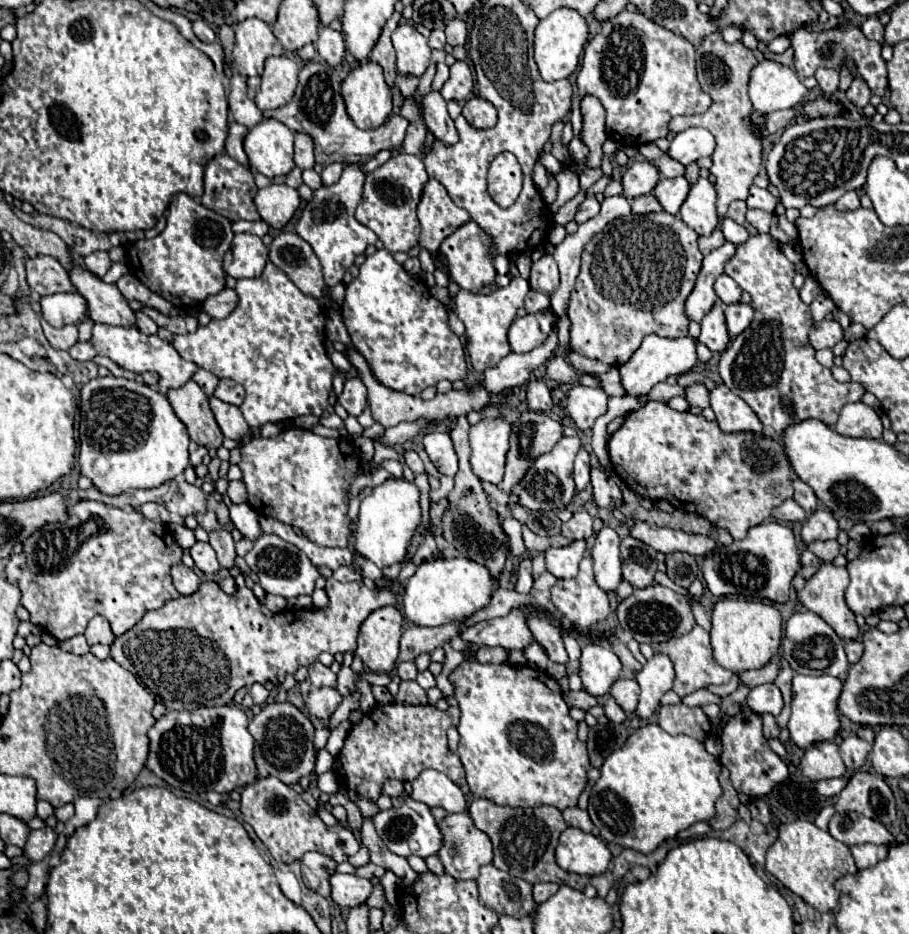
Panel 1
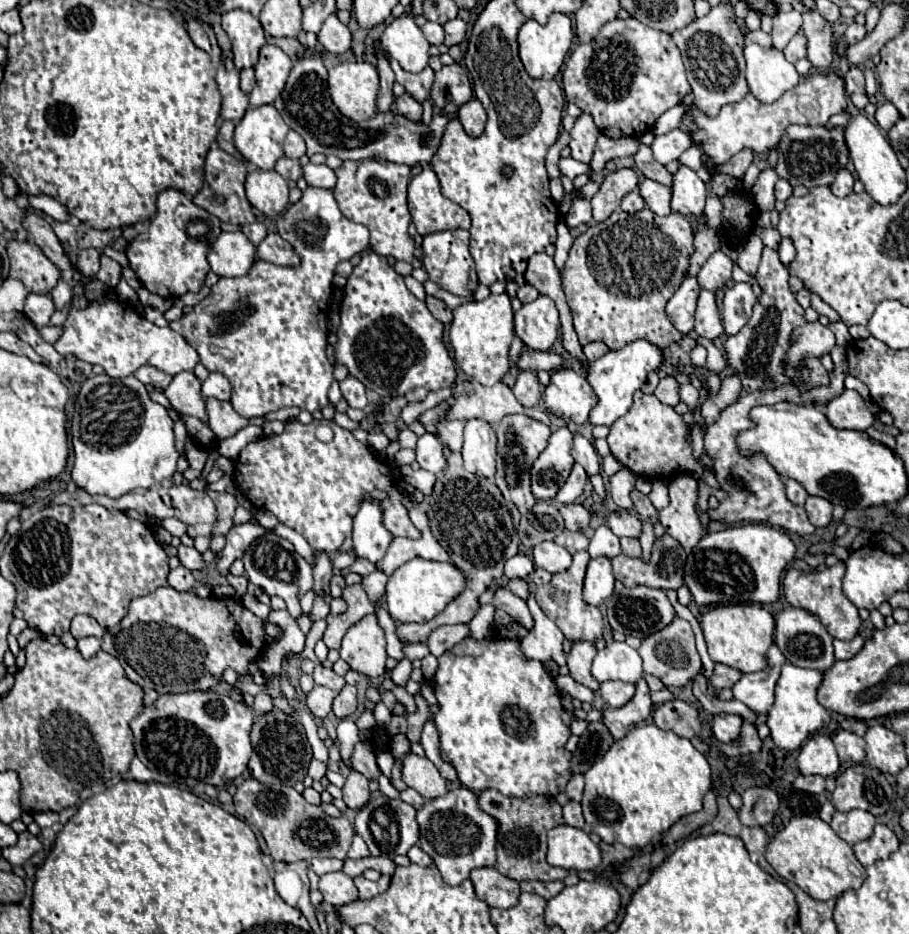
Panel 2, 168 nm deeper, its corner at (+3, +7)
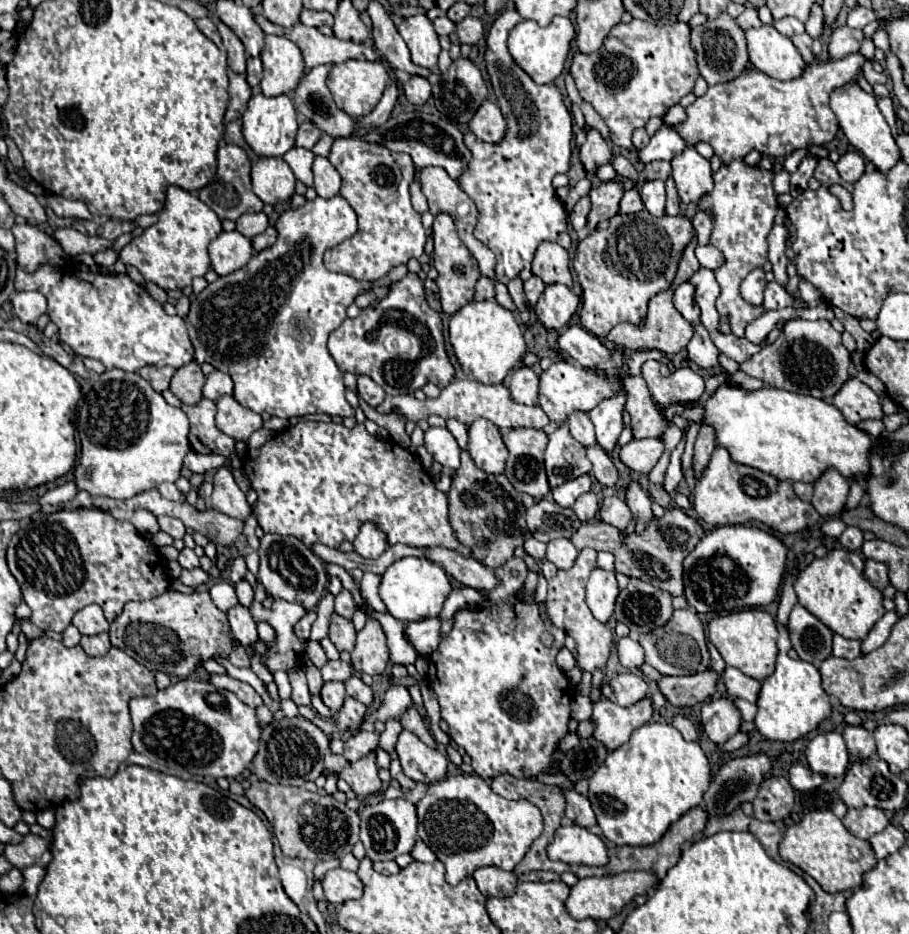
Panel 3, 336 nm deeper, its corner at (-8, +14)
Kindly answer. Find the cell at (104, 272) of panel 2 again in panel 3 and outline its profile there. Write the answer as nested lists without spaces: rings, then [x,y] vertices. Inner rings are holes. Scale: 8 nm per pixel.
[[[56,228],[52,232],[52,238],[62,246],[64,254],[68,256],[80,256],[80,254],[96,254],[100,250],[106,250],[108,246],[112,246],[112,242],[108,242],[106,238],[100,236],[88,236],[88,234],[80,234],[74,228]]]

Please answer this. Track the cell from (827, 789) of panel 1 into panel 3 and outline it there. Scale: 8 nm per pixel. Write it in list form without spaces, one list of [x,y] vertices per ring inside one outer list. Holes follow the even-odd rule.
[[[794,764],[788,770],[788,780],[790,780],[792,788],[800,790],[800,792],[808,792],[808,790],[814,790],[820,784],[824,784],[824,776],[812,772],[808,766],[800,766],[800,764]]]

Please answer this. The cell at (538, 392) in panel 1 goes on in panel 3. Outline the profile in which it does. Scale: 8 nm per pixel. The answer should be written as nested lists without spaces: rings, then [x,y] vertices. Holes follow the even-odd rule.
[[[518,366],[508,382],[514,402],[536,406],[538,402],[538,374],[528,366]]]

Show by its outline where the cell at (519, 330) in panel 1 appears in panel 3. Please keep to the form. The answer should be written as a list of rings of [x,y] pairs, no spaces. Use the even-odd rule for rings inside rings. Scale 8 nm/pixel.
[[[550,284],[534,306],[538,320],[548,330],[562,330],[578,308],[580,298],[564,284]]]

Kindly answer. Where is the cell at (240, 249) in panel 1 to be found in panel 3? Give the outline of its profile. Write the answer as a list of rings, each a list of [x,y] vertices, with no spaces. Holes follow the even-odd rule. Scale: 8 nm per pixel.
[[[232,230],[232,232],[222,232],[216,240],[212,240],[208,246],[208,254],[212,270],[218,276],[226,276],[246,266],[254,250],[252,242],[246,236]]]

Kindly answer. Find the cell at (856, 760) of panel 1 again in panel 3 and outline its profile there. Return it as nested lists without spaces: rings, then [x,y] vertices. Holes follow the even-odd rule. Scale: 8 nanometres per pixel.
[[[846,726],[842,736],[844,736],[844,742],[848,746],[848,752],[858,756],[860,760],[866,760],[876,752],[876,744],[874,744],[872,732],[864,730],[862,726]]]

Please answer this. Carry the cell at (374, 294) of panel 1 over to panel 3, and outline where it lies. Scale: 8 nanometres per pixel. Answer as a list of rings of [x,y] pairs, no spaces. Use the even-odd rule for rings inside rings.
[[[406,274],[406,278],[398,280],[390,288],[390,294],[374,308],[364,308],[356,318],[346,318],[330,334],[328,352],[342,372],[352,372],[356,376],[360,374],[370,376],[390,396],[412,394],[414,390],[422,388],[424,382],[432,382],[438,388],[444,388],[454,378],[454,366],[450,364],[450,358],[444,348],[440,314],[428,306],[424,298],[424,282],[418,278],[418,274]]]

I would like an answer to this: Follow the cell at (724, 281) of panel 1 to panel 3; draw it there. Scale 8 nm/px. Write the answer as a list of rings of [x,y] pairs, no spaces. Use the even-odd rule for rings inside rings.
[[[706,244],[706,246],[696,246],[696,258],[700,262],[700,266],[704,268],[710,268],[710,270],[716,270],[722,262],[724,262],[724,256],[720,254],[718,248],[714,248],[712,244]]]

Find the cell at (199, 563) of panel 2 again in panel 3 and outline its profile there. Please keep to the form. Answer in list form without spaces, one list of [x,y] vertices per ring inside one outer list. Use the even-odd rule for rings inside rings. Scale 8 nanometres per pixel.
[[[184,548],[184,550],[180,552],[180,556],[178,556],[178,564],[180,564],[182,568],[186,568],[186,570],[194,570],[196,566],[200,566],[200,560],[198,560],[198,556],[194,554],[194,550]]]

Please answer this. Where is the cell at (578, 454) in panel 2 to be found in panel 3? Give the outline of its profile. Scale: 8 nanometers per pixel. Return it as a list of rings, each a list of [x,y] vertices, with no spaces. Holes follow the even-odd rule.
[[[576,412],[576,414],[570,414],[568,420],[566,420],[568,428],[570,428],[570,434],[584,446],[590,446],[590,444],[596,444],[596,436],[594,436],[594,426],[588,418],[586,412]]]

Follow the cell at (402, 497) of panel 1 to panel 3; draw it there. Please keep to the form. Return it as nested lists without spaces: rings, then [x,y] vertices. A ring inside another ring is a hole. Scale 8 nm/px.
[[[364,524],[356,536],[354,544],[354,552],[360,554],[362,558],[378,558],[380,554],[384,554],[386,550],[386,536],[384,532],[380,532],[374,524]]]

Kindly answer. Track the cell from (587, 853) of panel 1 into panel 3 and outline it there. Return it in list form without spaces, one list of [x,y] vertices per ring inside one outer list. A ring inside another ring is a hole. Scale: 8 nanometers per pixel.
[[[562,824],[554,840],[548,844],[548,858],[560,860],[564,864],[586,864],[586,866],[606,866],[608,854],[604,842],[576,824]]]

